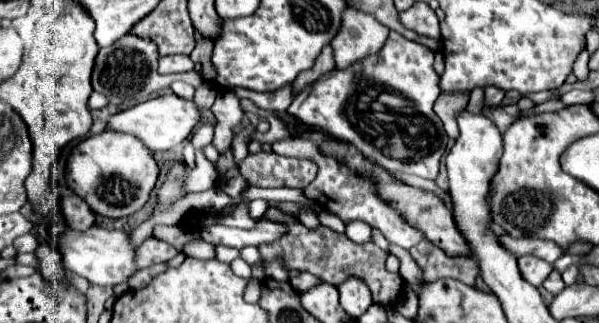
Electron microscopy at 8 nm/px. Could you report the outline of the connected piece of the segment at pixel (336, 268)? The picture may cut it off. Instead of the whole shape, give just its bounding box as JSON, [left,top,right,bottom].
[257,207,403,307]

